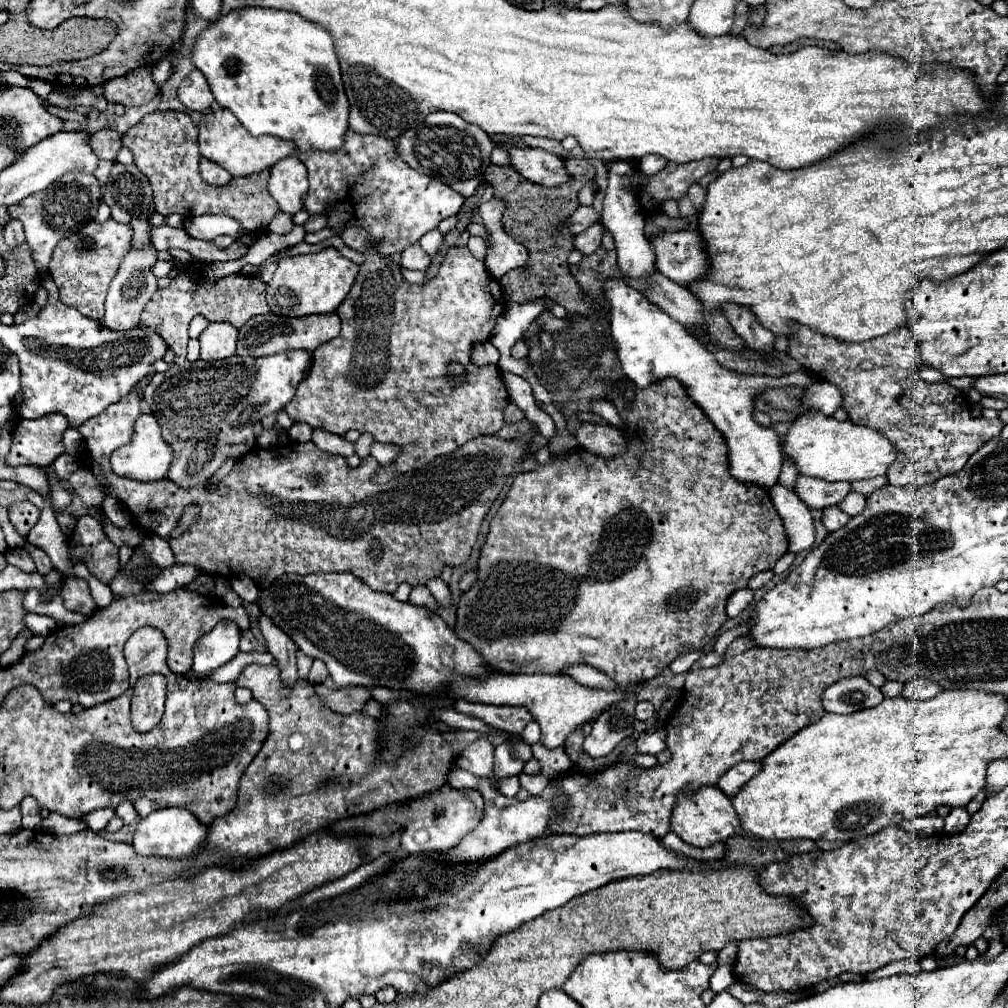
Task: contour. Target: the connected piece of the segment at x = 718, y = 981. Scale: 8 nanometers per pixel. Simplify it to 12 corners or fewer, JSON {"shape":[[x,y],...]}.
{"shape":[[719,966],[709,980],[713,992],[735,982],[733,966]]}

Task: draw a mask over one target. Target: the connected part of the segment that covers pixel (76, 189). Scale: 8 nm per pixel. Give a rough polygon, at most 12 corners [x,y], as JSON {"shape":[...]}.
{"shape":[[69,172],[9,208],[47,272],[55,246],[93,222],[97,178]]}

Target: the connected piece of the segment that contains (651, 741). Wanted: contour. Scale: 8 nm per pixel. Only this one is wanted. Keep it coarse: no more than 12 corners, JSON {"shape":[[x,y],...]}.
{"shape":[[667,730],[637,738],[637,754],[667,750]]}

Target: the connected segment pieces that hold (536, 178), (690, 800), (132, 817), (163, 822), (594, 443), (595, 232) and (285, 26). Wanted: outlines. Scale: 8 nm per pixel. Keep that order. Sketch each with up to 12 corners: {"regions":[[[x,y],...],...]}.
{"regions":[[[509,148],[511,166],[529,182],[557,188],[573,182],[561,158]],[[717,786],[679,792],[671,830],[707,848],[739,832]],[[121,802],[115,814],[123,824],[133,824],[137,812],[131,802]],[[163,808],[139,822],[139,854],[187,858],[207,838],[189,810]],[[583,422],[575,438],[593,454],[621,454],[623,432]],[[595,222],[575,236],[575,248],[583,256],[601,246],[605,228]],[[229,12],[193,64],[251,136],[337,152],[351,108],[333,38]]]}

